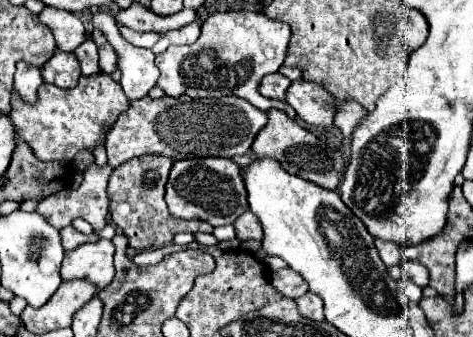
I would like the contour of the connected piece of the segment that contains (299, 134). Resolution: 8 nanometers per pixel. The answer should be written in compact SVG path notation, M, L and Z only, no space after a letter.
M349 100L345 102L345 132L343 132L343 144L337 150L327 148L327 144L323 140L319 140L315 134L311 134L309 130L301 128L293 118L289 118L283 110L275 110L271 108L269 114L269 122L267 126L257 134L255 142L253 142L253 152L255 156L273 156L281 162L281 166L295 176L301 176L303 180L309 180L321 188L327 190L335 190L341 182L341 176L345 174L347 162L349 162L349 146L351 146L351 134L355 132L355 126L359 126L359 122L363 122L363 116L367 114L367 110L363 110L363 106L359 106L357 102Z

